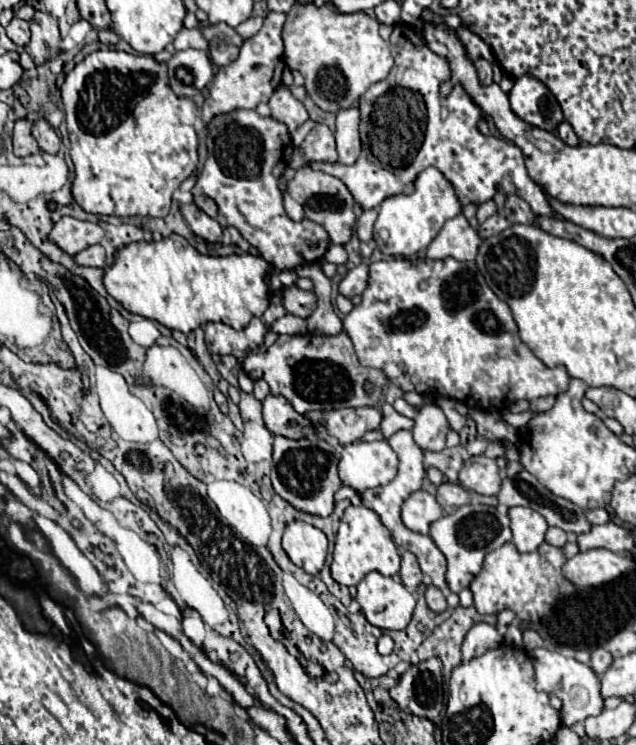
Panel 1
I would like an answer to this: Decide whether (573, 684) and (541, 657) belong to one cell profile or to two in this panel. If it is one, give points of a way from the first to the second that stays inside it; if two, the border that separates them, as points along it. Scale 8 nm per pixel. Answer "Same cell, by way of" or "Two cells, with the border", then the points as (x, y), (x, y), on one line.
Same cell, by way of (572, 678)

